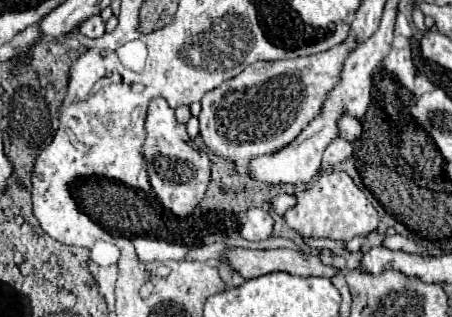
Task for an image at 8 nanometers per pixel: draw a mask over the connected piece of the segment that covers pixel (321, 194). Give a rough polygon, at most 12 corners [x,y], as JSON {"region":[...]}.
{"region":[[344,171],[296,193],[284,219],[302,237],[350,241],[378,227]]}

